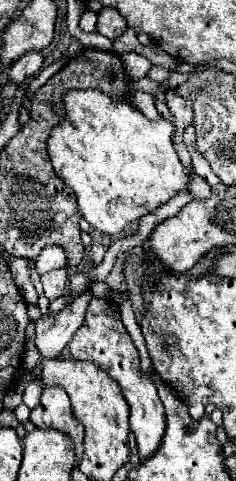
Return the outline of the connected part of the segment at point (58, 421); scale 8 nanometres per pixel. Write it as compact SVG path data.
M48 387L42 391L40 405L32 409L30 421L36 425L36 429L52 427L66 433L74 441L74 453L76 453L74 465L78 465L84 453L84 443L82 443L84 427L76 423L70 409L70 399L62 387Z

